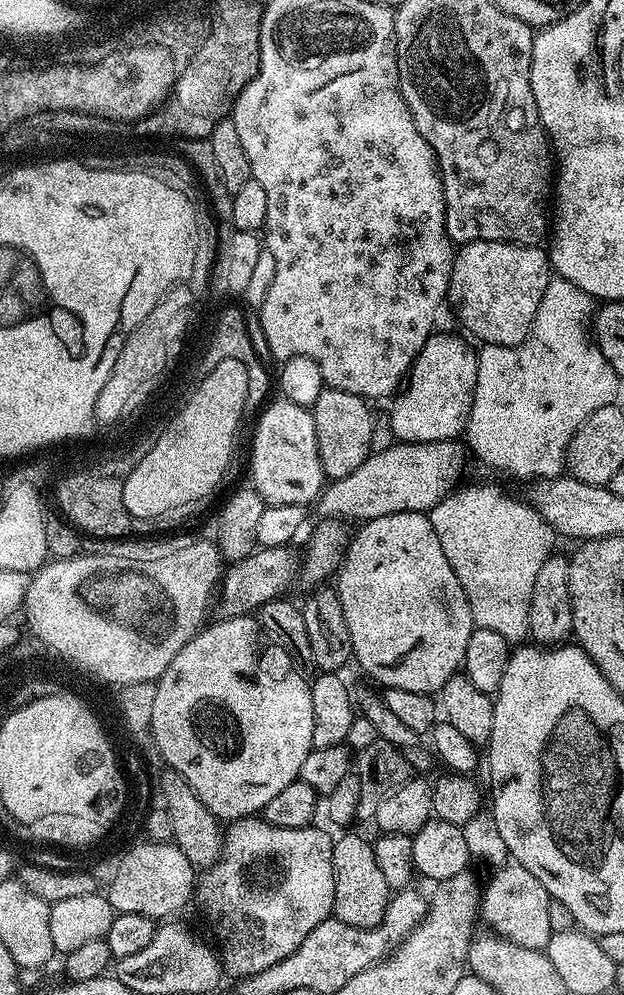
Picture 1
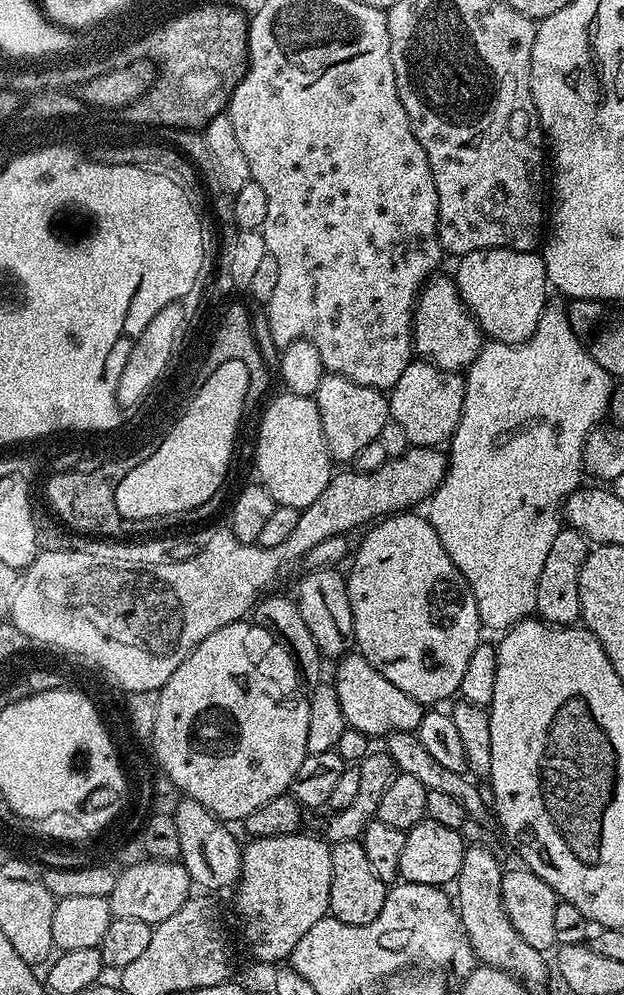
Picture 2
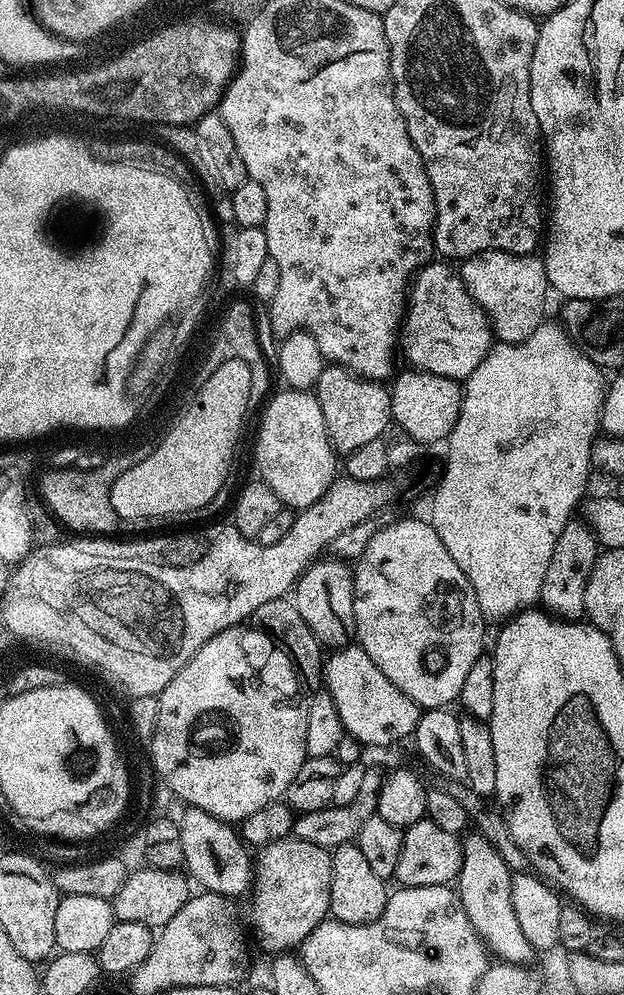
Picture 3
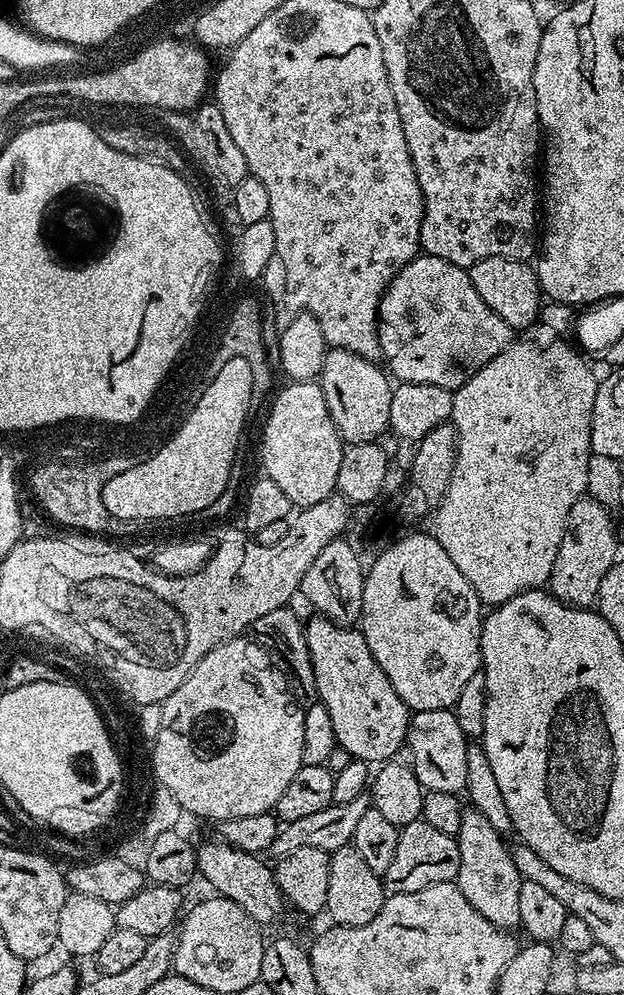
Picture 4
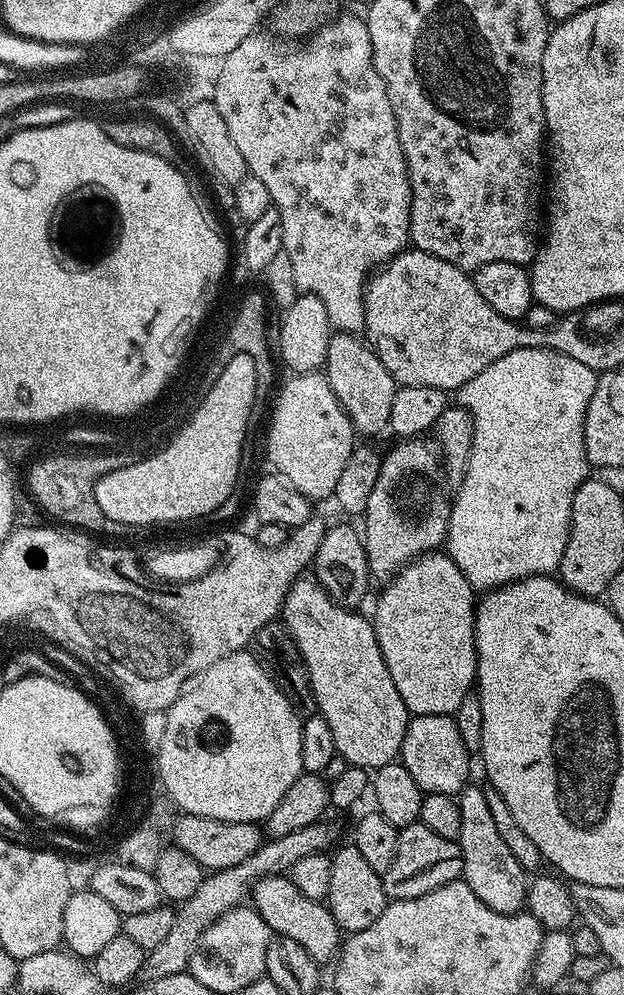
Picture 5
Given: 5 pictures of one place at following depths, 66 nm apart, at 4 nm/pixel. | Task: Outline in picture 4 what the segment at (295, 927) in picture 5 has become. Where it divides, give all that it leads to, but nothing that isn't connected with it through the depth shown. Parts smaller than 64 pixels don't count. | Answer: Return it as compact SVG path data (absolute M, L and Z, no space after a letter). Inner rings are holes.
M219 838L208 840L196 848L196 867L199 875L213 888L213 893L232 899L261 926L272 924L286 909L283 892L271 867L263 864L259 855L238 850L233 844L226 844Z

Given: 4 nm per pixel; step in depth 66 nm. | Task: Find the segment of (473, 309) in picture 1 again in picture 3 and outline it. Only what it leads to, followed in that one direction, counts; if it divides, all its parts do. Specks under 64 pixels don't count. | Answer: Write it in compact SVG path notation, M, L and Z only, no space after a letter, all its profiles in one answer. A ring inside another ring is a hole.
M479 252L476 256L469 256L463 261L459 265L458 273L466 290L490 319L497 341L517 344L530 338L530 334L534 334L534 330L538 330L538 326L545 323L544 307L548 304L548 296L550 297L550 285L546 278L546 266L539 255L519 256L509 252Z

